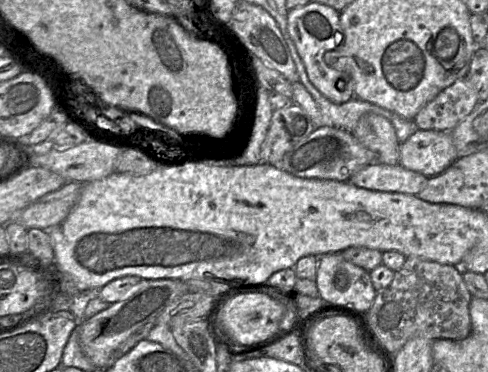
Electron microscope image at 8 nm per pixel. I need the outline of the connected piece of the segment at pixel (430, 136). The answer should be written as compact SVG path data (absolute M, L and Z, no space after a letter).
M417 129L400 144L399 164L426 177L444 172L456 159L450 131Z

